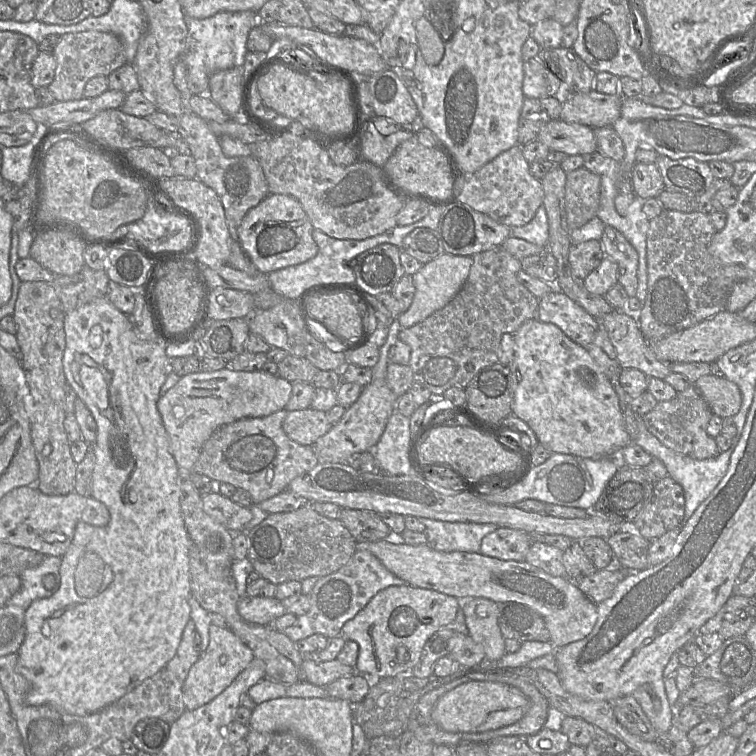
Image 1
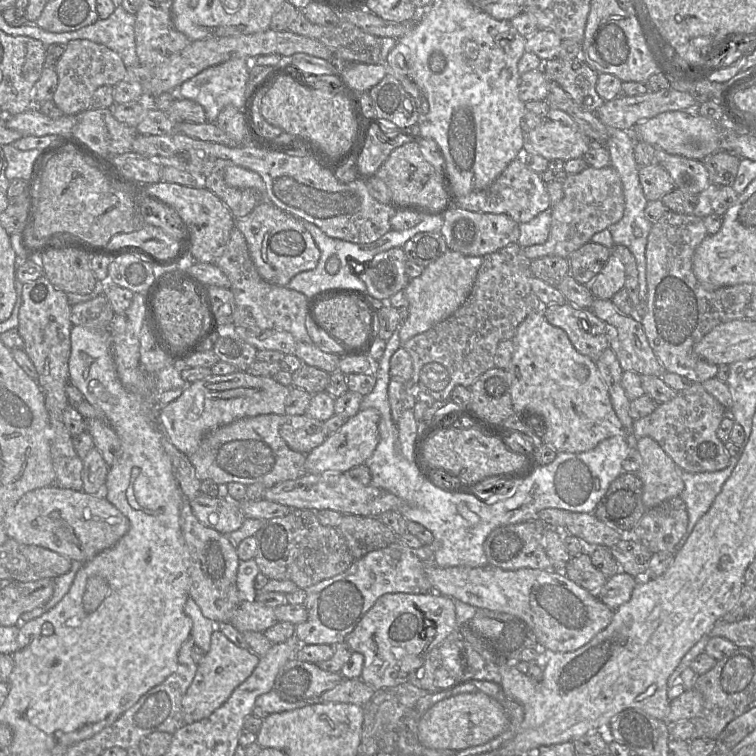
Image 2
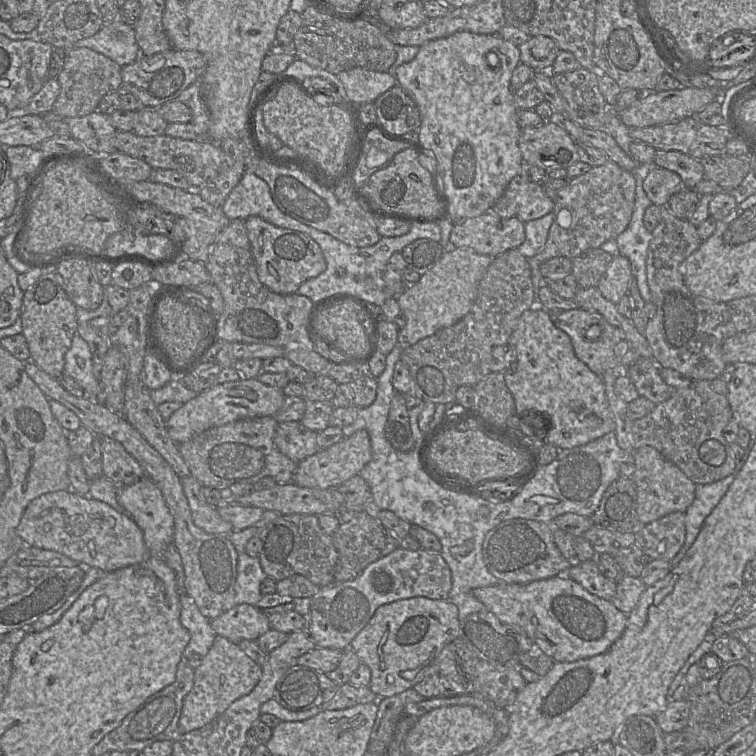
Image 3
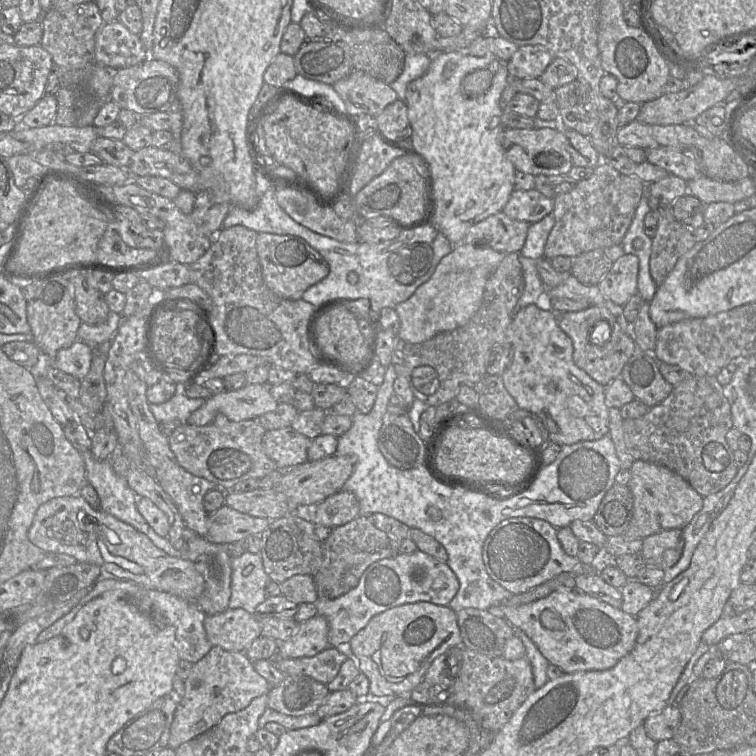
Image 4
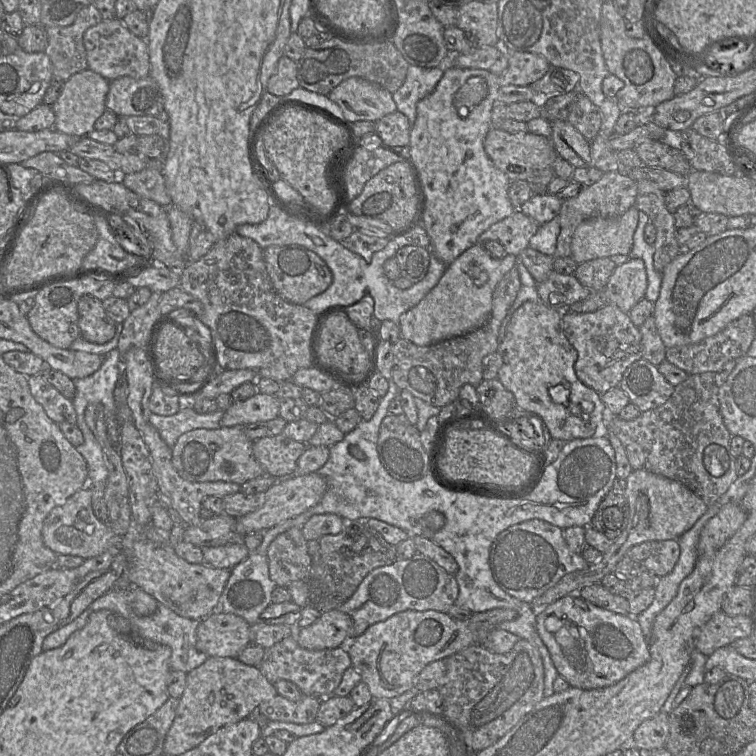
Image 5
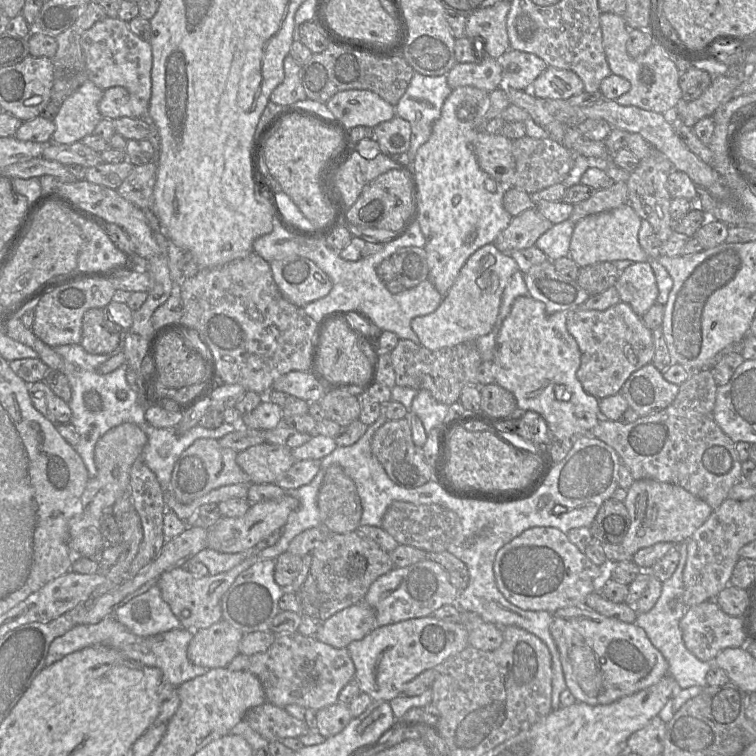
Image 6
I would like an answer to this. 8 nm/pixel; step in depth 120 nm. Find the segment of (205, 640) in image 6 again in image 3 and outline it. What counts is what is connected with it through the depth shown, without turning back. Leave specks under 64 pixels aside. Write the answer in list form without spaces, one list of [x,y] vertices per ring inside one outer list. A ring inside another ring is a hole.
[[[249,604],[236,605],[210,622],[216,635],[237,644],[242,640],[256,641],[271,629],[268,615]]]

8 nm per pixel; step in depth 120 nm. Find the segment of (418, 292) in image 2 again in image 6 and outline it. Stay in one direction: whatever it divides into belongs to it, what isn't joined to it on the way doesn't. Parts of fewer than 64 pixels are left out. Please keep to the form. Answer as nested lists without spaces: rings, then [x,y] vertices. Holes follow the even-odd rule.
[[[493,243],[476,250],[462,266],[439,307],[431,314],[412,319],[411,328],[420,343],[429,350],[439,350],[475,342],[490,333],[496,323],[502,293],[517,270],[518,265],[510,254],[501,252]]]

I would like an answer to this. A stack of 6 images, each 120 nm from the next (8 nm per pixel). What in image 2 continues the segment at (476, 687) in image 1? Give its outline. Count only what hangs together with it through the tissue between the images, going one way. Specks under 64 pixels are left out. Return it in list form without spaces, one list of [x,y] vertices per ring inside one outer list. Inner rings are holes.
[[[477,691],[457,694],[436,703],[420,718],[417,737],[427,748],[463,750],[495,739],[507,727],[508,717],[501,704],[487,694]]]

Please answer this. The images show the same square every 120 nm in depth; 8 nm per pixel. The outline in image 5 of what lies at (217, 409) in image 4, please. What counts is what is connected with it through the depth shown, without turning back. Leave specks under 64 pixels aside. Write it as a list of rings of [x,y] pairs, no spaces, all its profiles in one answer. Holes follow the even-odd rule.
[[[256,393],[244,401],[235,401],[224,411],[220,421],[222,427],[249,425],[264,422],[279,416],[279,400],[275,395]]]

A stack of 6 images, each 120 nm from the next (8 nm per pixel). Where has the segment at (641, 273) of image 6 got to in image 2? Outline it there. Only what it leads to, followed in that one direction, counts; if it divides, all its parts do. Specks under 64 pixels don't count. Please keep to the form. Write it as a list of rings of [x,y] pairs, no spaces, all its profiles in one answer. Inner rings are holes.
[[[611,254],[605,266],[589,284],[597,299],[611,300],[625,284],[625,267],[616,254]]]

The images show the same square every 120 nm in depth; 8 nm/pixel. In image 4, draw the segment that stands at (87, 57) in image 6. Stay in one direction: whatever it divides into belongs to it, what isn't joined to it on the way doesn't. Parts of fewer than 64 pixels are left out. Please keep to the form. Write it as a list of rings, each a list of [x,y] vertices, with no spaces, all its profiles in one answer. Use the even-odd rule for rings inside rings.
[[[118,20],[103,24],[95,34],[95,63],[112,70],[138,65],[150,57],[150,53],[143,45],[140,36],[131,33]]]

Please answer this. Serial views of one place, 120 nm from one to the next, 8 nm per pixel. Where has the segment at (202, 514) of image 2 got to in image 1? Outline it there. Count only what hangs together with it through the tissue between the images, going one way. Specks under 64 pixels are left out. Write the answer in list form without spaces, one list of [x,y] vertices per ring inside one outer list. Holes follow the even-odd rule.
[[[220,493],[202,495],[203,510],[231,532],[241,532],[252,519],[249,507],[233,502]]]

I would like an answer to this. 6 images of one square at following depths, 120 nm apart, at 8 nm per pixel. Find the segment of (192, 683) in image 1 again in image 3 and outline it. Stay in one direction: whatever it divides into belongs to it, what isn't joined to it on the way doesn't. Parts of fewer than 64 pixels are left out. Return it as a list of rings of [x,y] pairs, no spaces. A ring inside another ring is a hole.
[[[216,635],[202,663],[194,670],[194,684],[183,701],[178,721],[179,734],[202,728],[220,716],[237,699],[249,694],[262,676],[262,667],[227,638]]]

